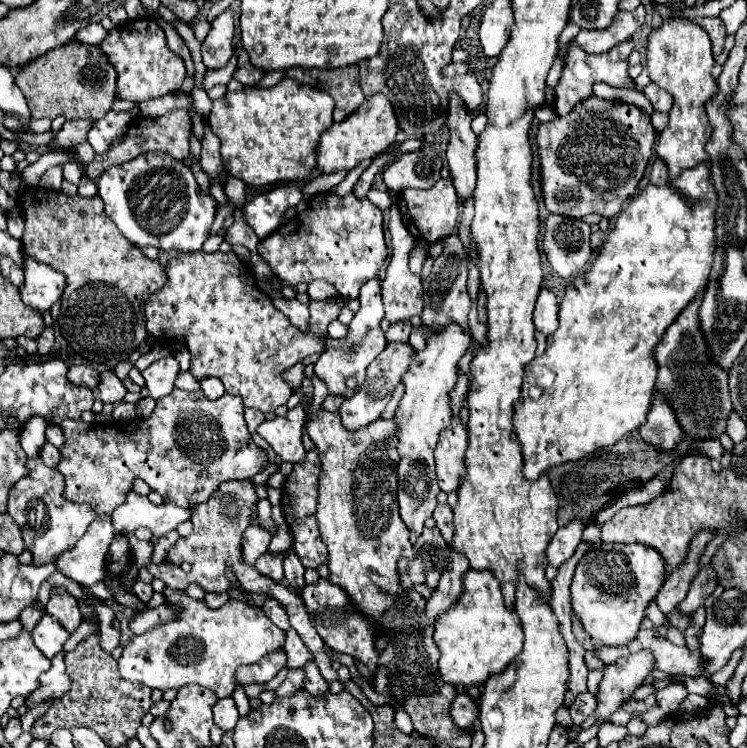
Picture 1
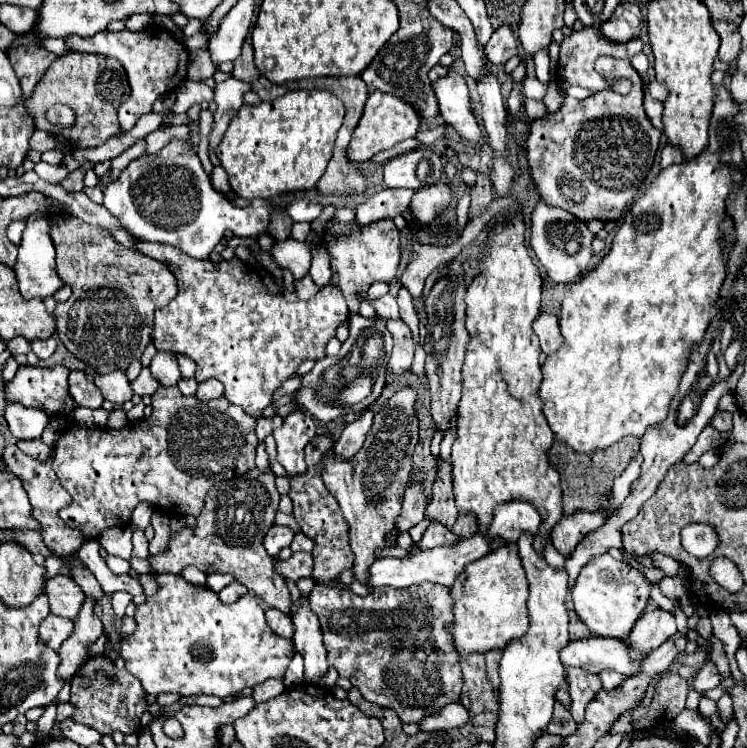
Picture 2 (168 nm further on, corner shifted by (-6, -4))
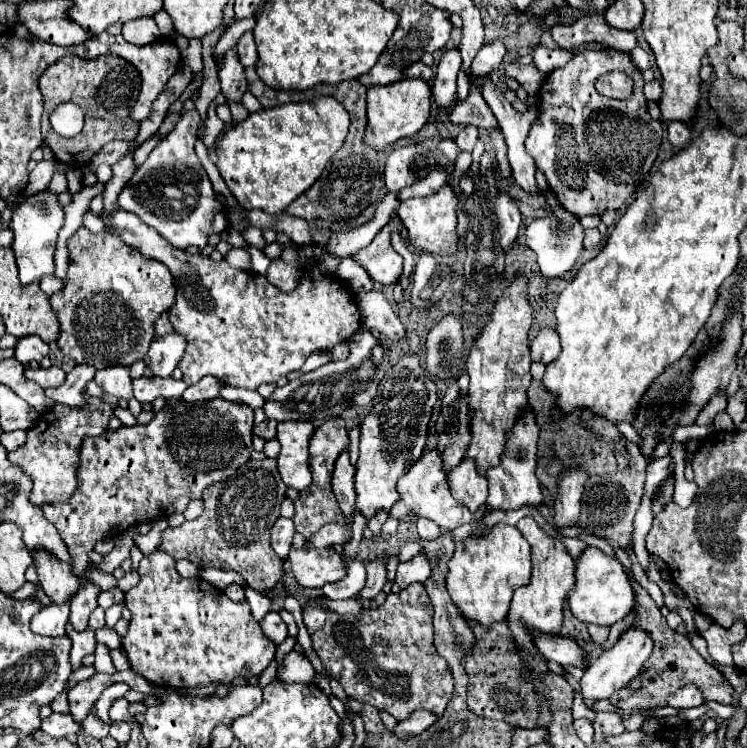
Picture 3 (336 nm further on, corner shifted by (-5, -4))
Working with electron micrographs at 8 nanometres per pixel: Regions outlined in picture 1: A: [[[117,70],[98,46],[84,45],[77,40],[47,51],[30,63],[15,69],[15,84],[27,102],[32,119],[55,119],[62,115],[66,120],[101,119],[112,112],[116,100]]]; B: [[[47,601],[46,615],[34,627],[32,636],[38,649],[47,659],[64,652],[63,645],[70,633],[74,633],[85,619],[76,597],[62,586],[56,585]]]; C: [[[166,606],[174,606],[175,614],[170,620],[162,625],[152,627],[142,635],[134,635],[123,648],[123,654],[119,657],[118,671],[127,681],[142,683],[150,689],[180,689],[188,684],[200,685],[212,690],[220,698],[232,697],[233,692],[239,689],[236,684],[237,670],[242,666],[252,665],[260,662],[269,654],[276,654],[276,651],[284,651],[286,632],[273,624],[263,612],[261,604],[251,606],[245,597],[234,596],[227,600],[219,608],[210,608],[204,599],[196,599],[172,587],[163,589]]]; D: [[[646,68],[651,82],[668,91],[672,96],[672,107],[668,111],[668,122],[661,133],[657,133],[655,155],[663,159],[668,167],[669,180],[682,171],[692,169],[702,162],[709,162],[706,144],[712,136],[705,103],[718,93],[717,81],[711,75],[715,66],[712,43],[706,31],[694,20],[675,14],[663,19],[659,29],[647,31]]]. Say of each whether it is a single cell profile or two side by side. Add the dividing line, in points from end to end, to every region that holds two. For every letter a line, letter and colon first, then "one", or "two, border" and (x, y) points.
A: one
B: two, border (46, 614), (50, 614), (69, 633)
C: one
D: one

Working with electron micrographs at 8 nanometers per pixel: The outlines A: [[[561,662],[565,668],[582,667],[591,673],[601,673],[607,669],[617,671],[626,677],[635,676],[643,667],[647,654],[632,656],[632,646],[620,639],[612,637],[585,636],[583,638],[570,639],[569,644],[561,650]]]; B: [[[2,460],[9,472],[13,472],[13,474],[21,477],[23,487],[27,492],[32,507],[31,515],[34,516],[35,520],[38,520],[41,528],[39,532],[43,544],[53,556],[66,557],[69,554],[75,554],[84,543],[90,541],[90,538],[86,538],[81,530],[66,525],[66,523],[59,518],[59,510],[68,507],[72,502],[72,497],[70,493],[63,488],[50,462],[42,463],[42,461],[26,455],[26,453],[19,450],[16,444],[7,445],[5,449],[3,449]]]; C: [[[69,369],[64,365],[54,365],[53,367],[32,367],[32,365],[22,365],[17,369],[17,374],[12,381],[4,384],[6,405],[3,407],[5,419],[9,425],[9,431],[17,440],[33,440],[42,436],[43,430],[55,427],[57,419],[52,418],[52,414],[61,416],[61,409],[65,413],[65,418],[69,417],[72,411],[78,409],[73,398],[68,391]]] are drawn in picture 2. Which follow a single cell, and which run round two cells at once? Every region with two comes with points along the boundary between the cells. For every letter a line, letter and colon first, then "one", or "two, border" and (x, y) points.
A: one
B: one
C: two, border (7, 402), (18, 401), (24, 406), (40, 409), (50, 415)

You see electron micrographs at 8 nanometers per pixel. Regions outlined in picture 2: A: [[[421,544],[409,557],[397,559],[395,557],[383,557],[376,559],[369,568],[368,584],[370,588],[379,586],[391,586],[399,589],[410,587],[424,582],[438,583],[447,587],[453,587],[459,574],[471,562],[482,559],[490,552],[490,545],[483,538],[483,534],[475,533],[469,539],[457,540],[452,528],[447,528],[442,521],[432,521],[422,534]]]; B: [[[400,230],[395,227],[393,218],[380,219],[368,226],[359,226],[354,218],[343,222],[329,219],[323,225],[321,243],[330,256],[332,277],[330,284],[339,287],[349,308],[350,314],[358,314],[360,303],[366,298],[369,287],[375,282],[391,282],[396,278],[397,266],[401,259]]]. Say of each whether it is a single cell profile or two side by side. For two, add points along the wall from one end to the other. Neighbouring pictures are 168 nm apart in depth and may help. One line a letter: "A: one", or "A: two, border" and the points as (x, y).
A: two, border (456, 539), (451, 545), (435, 546), (428, 549), (421, 549), (419, 546)
B: one

